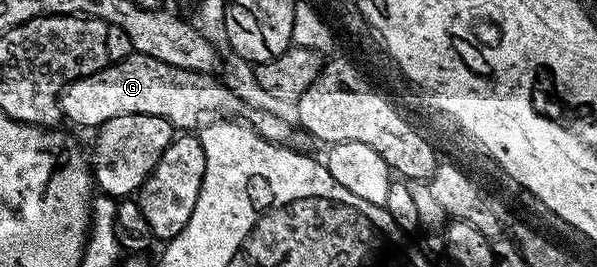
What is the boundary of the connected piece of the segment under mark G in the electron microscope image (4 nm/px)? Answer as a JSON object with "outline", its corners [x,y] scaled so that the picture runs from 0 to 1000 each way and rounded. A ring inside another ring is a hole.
{"outline":[[[224,191],[216,217],[181,236],[171,270],[114,315],[99,356],[99,416],[107,453],[152,487],[164,487],[171,464],[183,457],[183,442],[196,442],[203,427],[256,427],[263,442],[276,442],[295,487],[338,487],[350,464],[392,453],[410,419],[407,375],[397,367],[397,352],[390,352],[372,296],[360,292],[343,270],[303,262],[296,247],[283,247],[283,232],[263,232],[263,217]]]}

